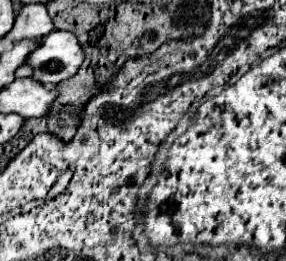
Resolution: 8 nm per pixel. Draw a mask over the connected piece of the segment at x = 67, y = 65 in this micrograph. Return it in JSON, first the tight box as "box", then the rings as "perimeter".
{"box":[26,31,84,85],"perimeter":[[[52,31],[40,37],[40,49],[32,51],[26,65],[34,69],[32,79],[42,85],[56,85],[72,77],[84,61],[82,47],[74,33]]]}

